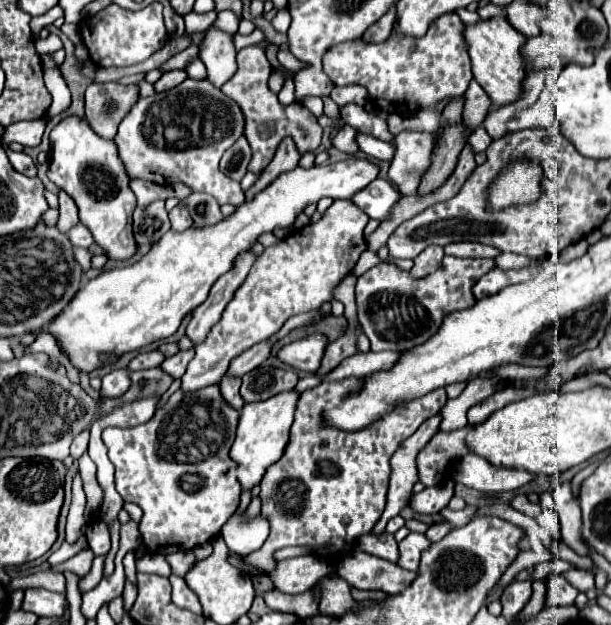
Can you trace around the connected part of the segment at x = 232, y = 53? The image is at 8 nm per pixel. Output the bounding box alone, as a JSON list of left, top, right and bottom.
[200,30,236,88]

